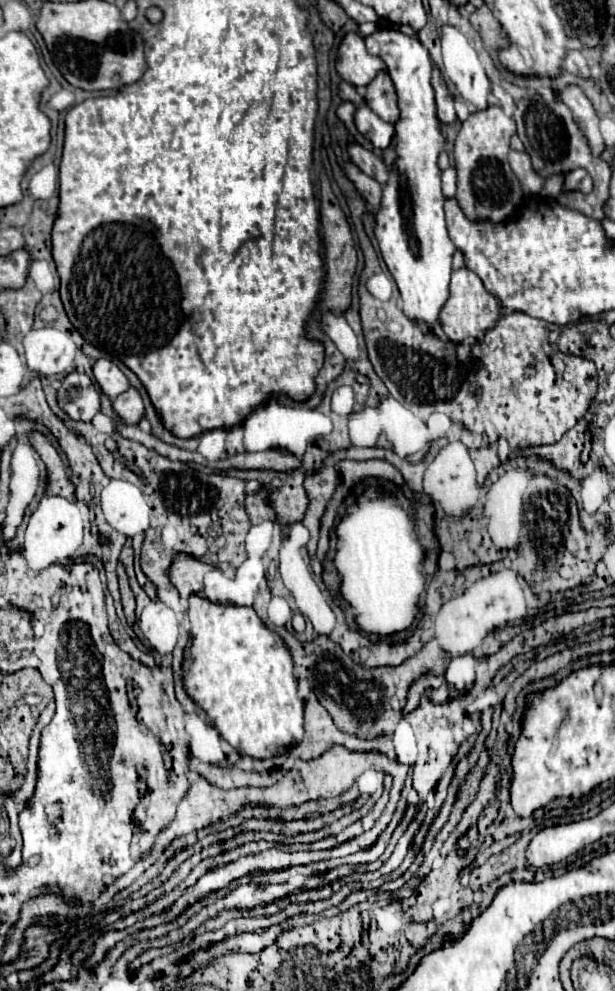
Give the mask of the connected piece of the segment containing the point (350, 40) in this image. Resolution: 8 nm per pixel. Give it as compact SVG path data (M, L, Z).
M351 31L337 49L335 69L347 83L365 87L381 69L385 69L385 63L379 57L369 55L363 37Z

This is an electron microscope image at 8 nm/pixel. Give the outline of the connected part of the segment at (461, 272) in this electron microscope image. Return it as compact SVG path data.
M467 267L455 269L451 273L451 283L449 283L449 299L443 305L441 313L439 313L439 325L443 329L443 333L453 341L453 343L461 343L465 337L479 337L483 331L491 329L495 325L495 321L501 317L499 313L499 305L497 299L493 295L489 295L479 279L479 275L475 275L473 271L469 271Z

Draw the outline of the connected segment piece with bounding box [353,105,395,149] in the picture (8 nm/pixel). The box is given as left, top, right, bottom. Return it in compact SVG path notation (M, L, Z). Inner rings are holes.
M361 105L355 111L355 119L353 121L355 121L357 131L365 139L369 139L375 149L385 149L393 141L393 133L395 133L393 123L387 123L387 121L379 119L367 105Z

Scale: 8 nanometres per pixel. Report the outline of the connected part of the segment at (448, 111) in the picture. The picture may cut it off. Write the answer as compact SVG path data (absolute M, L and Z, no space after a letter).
M437 69L437 81L435 81L435 103L437 103L437 115L441 119L441 123L451 123L455 121L455 109L453 109L453 97L449 97L449 91L445 87L443 77L439 75Z

